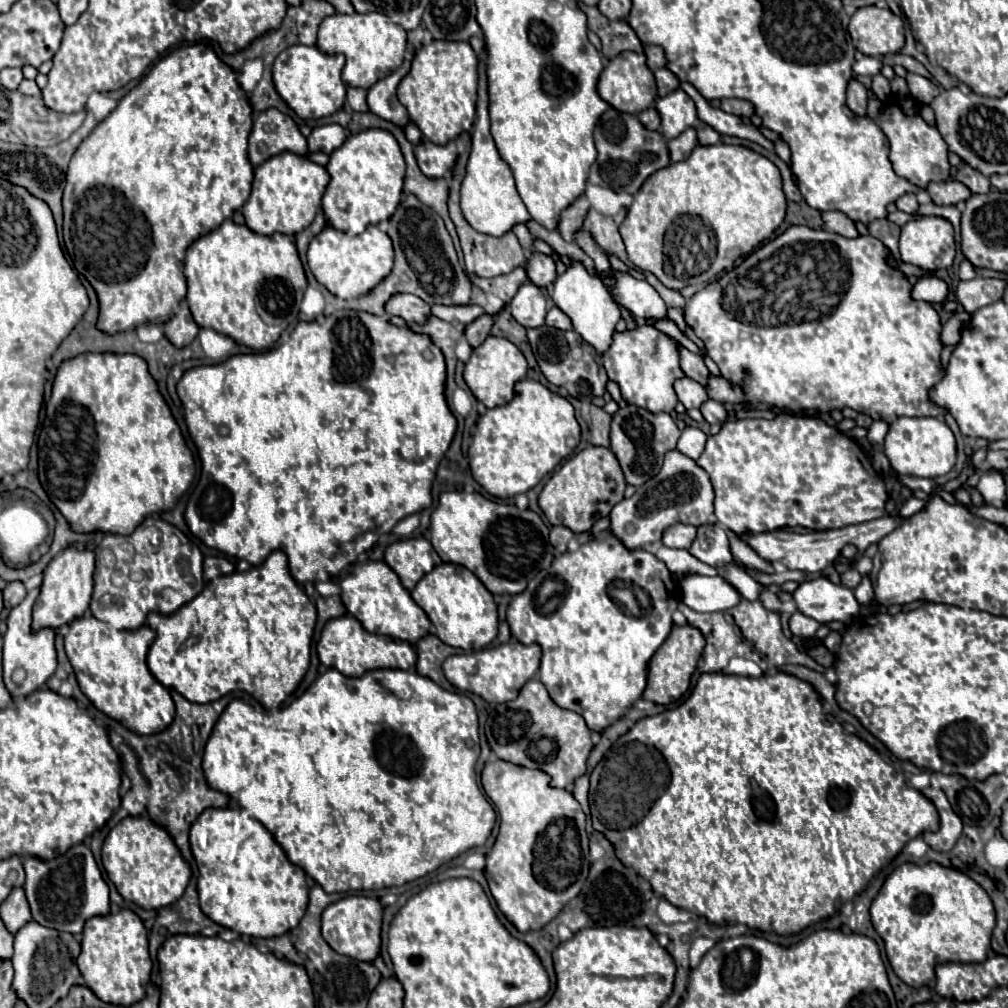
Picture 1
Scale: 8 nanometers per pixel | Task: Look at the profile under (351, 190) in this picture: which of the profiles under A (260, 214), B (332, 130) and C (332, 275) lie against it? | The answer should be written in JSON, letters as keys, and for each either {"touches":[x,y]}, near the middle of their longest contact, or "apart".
{"A":{"touches":[325,187]},"B":{"touches":[340,146]},"C":{"touches":[347,233]}}

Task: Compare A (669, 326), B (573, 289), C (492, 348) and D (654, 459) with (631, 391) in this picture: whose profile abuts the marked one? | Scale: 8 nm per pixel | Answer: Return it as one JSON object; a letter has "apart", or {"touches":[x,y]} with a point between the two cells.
{"A":{"touches":[665,334]},"B":{"touches":[609,345]},"C":"apart","D":{"touches":[646,410]}}

